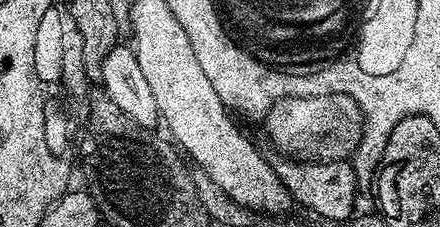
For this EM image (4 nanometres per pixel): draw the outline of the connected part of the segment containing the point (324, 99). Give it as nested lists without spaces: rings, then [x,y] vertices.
[[[290,96],[278,100],[265,117],[267,136],[287,158],[299,162],[347,160],[363,137],[363,111],[352,96]]]

